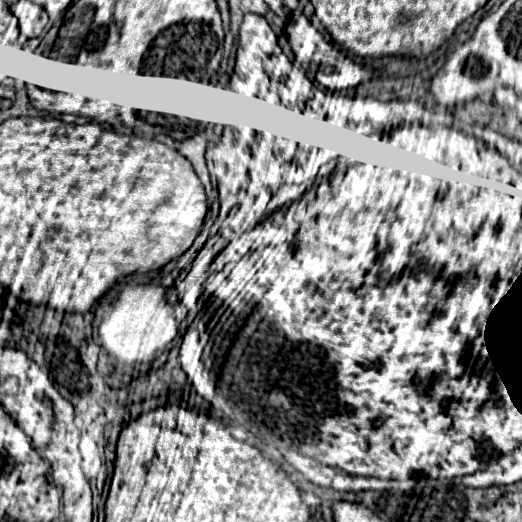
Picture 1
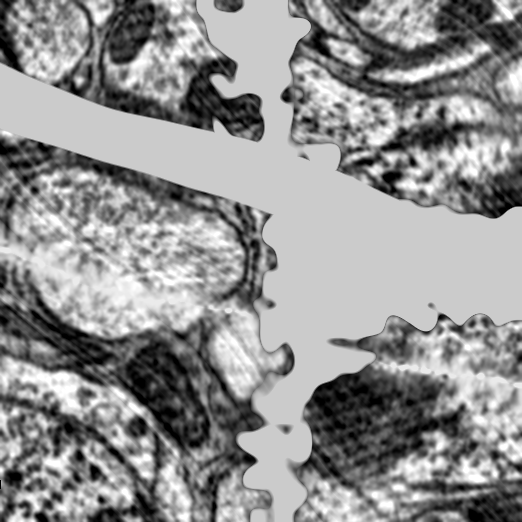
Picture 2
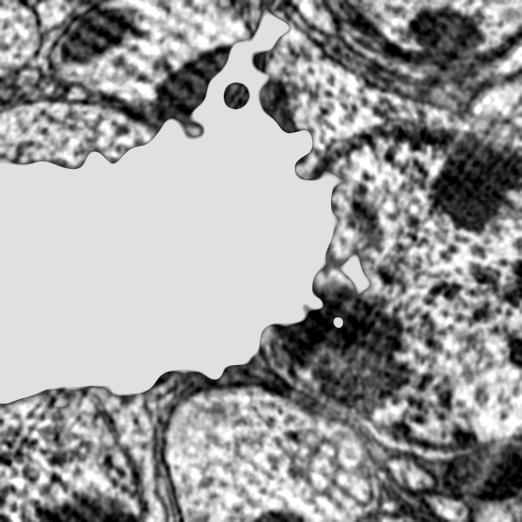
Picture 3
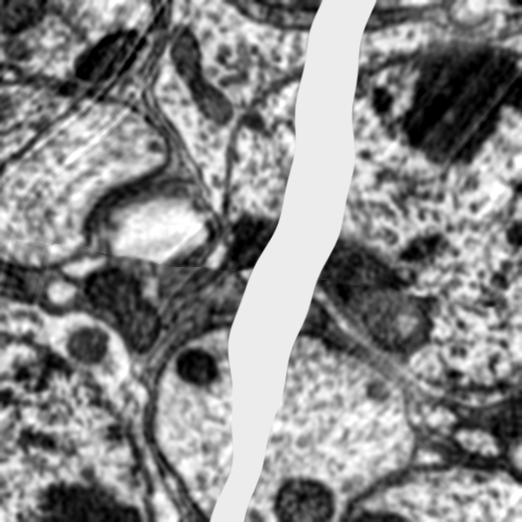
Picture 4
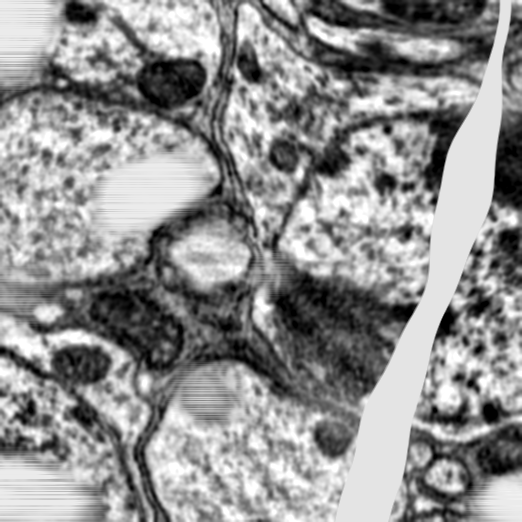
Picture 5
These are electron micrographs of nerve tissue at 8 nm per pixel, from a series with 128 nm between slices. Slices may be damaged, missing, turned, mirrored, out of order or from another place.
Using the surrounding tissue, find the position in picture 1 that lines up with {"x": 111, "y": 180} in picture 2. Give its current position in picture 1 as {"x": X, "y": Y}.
{"x": 68, "y": 127}

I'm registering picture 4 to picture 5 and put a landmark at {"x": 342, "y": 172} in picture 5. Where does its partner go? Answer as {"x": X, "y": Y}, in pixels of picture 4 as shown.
{"x": 272, "y": 122}

